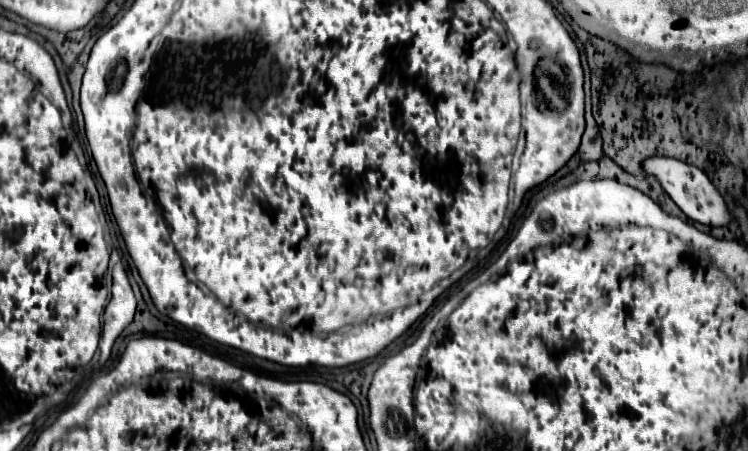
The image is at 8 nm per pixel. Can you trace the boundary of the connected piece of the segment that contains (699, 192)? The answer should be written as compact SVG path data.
M652 157L652 159L646 159L642 167L644 167L644 171L648 175L654 175L662 183L662 187L666 189L666 193L676 201L676 205L692 221L698 221L698 223L704 223L704 225L712 225L712 227L720 227L720 225L730 223L732 217L730 217L730 211L728 211L724 199L720 197L720 193L712 185L712 181L706 177L706 173L700 171L698 167L688 165L688 163L682 163L678 159L668 159L668 157Z

